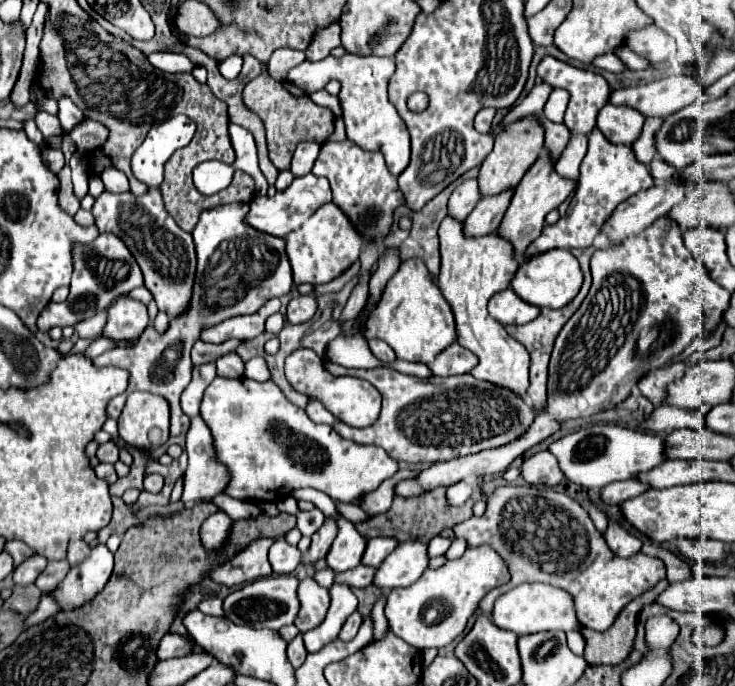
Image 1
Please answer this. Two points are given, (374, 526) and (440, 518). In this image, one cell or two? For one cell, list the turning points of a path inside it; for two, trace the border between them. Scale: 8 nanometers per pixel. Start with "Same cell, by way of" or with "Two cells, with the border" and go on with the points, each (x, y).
Same cell, by way of (410, 523)

